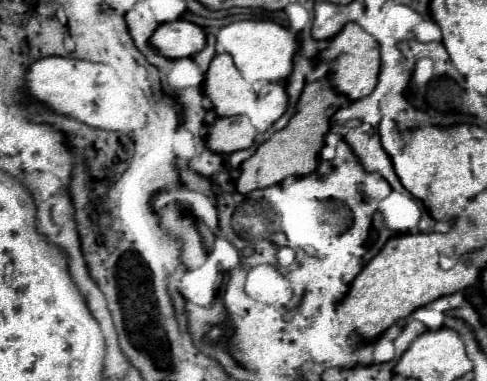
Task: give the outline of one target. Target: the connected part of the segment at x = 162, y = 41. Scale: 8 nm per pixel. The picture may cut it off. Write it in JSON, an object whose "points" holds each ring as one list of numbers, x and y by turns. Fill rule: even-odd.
{"points":[[177,19,159,25,155,35,151,37,151,45,155,45,155,49,169,59,193,57,195,53,205,49,207,35,199,25,185,19]]}

